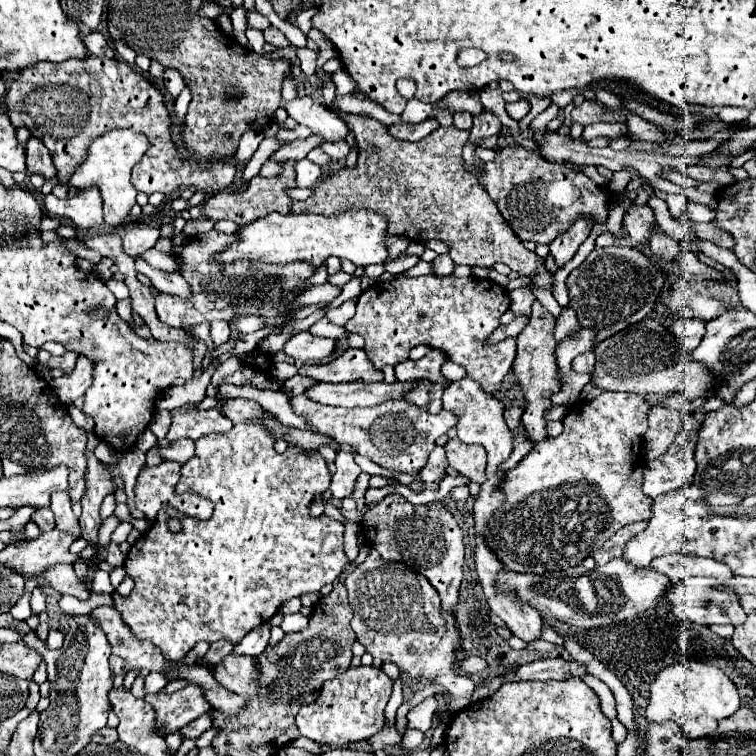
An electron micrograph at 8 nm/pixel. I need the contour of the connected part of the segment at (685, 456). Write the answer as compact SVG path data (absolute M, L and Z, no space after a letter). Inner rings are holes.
M679 433L665 455L655 461L647 461L647 467L643 469L643 491L655 499L673 489L685 487L695 473L693 451L695 445L689 443L683 433Z

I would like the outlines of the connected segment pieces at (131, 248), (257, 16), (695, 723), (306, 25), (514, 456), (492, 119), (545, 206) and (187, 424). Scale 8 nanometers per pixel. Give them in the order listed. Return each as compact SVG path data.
M151 227L131 229L123 235L123 251L131 257L139 257L147 249L151 249L157 243L157 239L159 239L159 229Z
M247 11L247 27L265 31L265 29L271 27L271 23L269 23L269 19L267 19L265 15L261 15L261 13L257 13L257 11Z
M683 661L663 667L649 689L649 705L645 717L649 721L675 721L691 739L715 733L717 723L739 709L739 693L735 683L711 661Z
M303 9L303 11L297 11L295 13L295 23L297 23L297 27L307 35L307 31L311 29L311 17L317 13L317 9Z
M523 435L515 436L513 453L511 453L509 461L507 461L503 467L505 467L505 469L507 469L507 467L509 467L509 469L511 469L511 467L515 467L515 465L517 465L517 463L519 463L519 461L521 461L521 459L531 451L531 449L533 449L533 447L531 447L531 443L529 443Z
M485 111L485 113L481 113L479 117L473 119L473 129L469 131L469 141L477 147L481 139L497 135L501 131L501 127L503 125L499 123L499 119L491 111Z
M509 145L509 147L501 147L497 151L497 157L491 163L483 165L483 175L479 175L479 183L485 187L485 191L489 193L489 197L497 203L499 211L503 219L509 223L509 227L523 239L523 241L535 241L535 243L551 243L561 231L565 231L571 221L577 215L593 215L597 221L605 221L609 207L607 207L607 199L611 203L611 195L607 195L605 189L601 189L595 181L593 181L593 191L591 191L591 179L583 173L575 173L571 169L567 169L565 165L557 165L557 163L549 163L545 159L541 159L541 155L531 153L527 149L523 149L521 145Z
M215 407L215 409L209 409L209 411L195 409L191 413L173 411L173 421L171 421L167 439L173 443L181 437L199 439L199 437L209 435L209 433L225 435L231 429L233 429L233 423L223 415L221 407Z

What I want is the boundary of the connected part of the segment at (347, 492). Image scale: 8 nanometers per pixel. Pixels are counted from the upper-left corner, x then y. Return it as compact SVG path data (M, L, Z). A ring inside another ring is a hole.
M337 453L337 459L335 459L335 475L331 479L331 493L333 497L339 501L339 499L345 499L345 497L351 497L353 495L353 489L355 489L355 481L361 473L359 465L353 461L353 455L351 453Z

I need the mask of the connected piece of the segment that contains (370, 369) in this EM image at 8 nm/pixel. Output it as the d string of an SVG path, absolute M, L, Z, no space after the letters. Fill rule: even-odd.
M347 349L337 359L329 363L307 363L299 367L299 375L311 377L315 381L325 383L341 383L341 381L383 381L383 373L377 371L367 359L363 349Z

